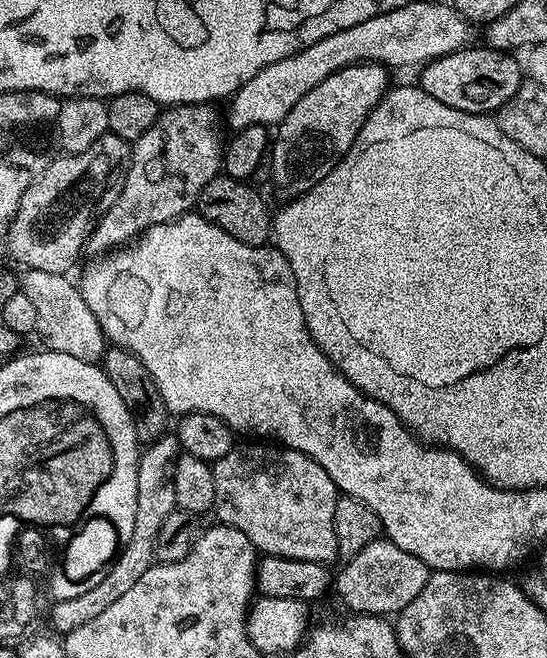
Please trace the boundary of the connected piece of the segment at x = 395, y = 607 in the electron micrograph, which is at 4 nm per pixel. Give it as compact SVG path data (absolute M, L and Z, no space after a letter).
M381 538L370 542L366 550L354 554L354 558L343 561L344 569L334 576L334 592L349 608L349 613L362 616L391 617L399 614L403 608L410 606L418 594L422 594L422 586L426 586L430 569L414 554L406 554L402 546L394 546L394 542Z

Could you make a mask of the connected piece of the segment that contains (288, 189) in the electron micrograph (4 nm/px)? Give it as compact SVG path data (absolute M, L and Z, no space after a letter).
M351 64L330 74L326 82L318 82L318 86L310 90L310 94L306 94L295 104L294 110L290 110L290 114L286 114L286 118L280 121L270 144L272 180L278 191L285 192L285 197L295 198L309 192L315 184L322 182L322 178L326 178L326 174L330 174L332 167L348 153L350 146L358 138L358 130L362 130L366 118L379 106L380 100L388 91L388 75L389 69L382 64Z

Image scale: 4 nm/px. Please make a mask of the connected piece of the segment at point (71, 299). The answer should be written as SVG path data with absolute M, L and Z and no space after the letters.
M29 269L19 277L19 291L26 294L33 303L38 317L36 332L49 351L69 354L70 358L84 362L99 363L108 348L97 316L86 306L85 298L79 287L63 273L51 274L50 271Z

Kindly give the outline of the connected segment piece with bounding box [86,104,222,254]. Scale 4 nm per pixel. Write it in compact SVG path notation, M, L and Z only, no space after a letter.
M177 104L168 106L160 113L160 117L132 144L132 161L126 182L122 186L122 194L118 194L114 206L106 210L102 219L96 221L96 229L90 234L86 245L92 254L107 254L141 236L150 226L165 224L177 220L179 216L187 216L196 208L198 198L204 187L217 176L222 168L222 139L216 127L222 120L216 117L212 104Z

